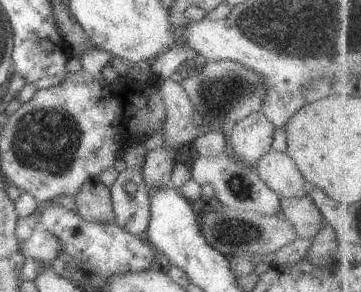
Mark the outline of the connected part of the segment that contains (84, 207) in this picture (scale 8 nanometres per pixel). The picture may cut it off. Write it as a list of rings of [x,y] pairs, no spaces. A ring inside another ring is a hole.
[[[97,177],[86,178],[80,191],[73,197],[78,215],[92,223],[114,223],[111,195],[108,188]]]

